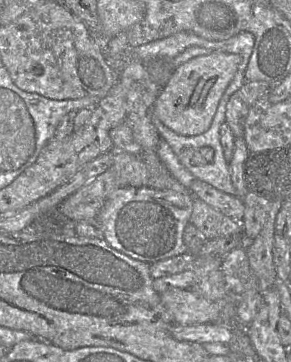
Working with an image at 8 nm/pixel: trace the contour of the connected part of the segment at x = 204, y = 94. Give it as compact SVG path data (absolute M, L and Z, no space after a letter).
M212 52L179 66L159 92L152 108L152 116L182 136L196 136L206 132L241 61L242 57L238 54Z

